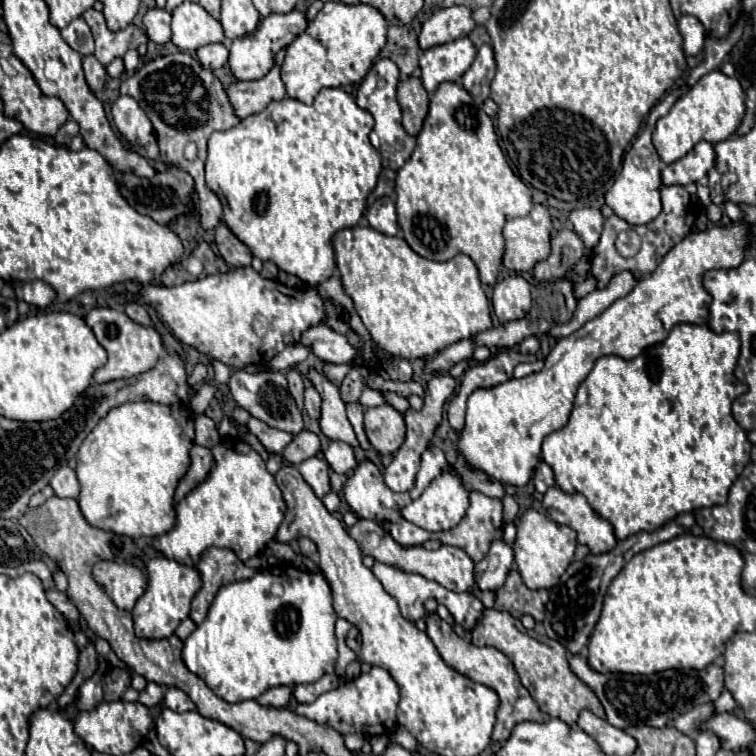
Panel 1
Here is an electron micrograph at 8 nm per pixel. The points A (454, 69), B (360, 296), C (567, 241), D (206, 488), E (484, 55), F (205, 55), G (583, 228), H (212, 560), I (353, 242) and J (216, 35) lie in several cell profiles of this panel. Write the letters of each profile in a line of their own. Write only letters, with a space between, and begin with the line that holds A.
A
B I
C
D
E
F
G
H
J

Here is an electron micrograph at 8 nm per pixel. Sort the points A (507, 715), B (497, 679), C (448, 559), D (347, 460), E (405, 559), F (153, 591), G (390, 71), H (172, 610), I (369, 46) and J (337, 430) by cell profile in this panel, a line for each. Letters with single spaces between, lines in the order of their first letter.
A B
C E
D
F H
G
I
J

